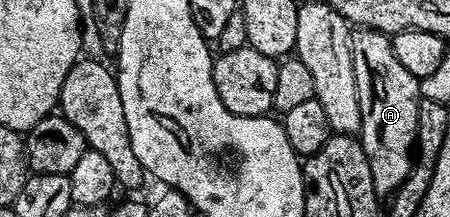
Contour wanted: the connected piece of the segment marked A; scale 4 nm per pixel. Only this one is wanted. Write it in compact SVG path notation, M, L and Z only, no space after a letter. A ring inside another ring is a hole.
M356 29L351 36L354 81L358 85L358 105L362 109L358 138L366 153L366 161L370 161L370 177L374 177L377 196L391 197L412 172L414 152L418 147L420 80L399 63L398 57L394 57L391 38L384 32Z

